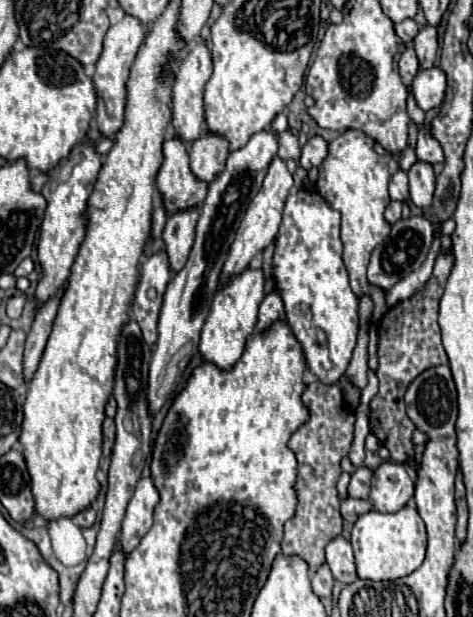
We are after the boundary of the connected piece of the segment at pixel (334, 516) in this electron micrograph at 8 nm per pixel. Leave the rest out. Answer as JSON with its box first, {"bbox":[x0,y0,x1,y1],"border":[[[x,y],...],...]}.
{"bbox":[282,382,354,574],"border":[[[312,382],[302,394],[304,406],[310,410],[310,420],[302,424],[290,438],[288,446],[298,460],[298,478],[294,488],[298,496],[296,514],[284,524],[282,554],[300,556],[306,560],[310,574],[314,574],[326,560],[324,548],[330,540],[342,532],[340,516],[340,498],[336,492],[336,482],[342,474],[340,460],[348,454],[354,434],[354,412],[348,412],[348,406],[342,396],[340,386],[328,386],[322,382]]]}

